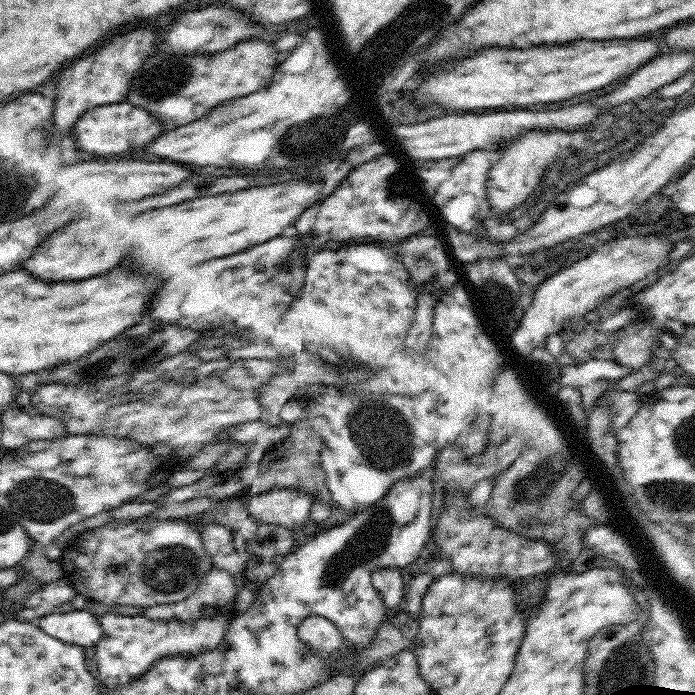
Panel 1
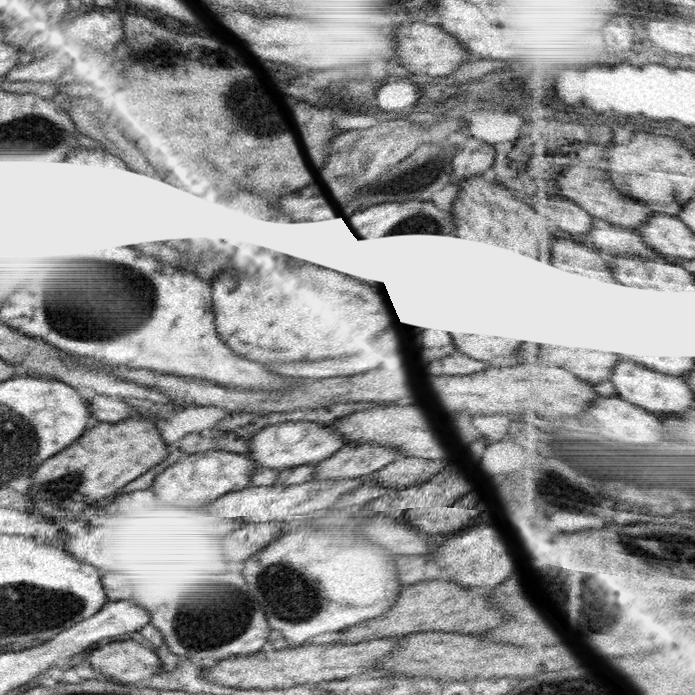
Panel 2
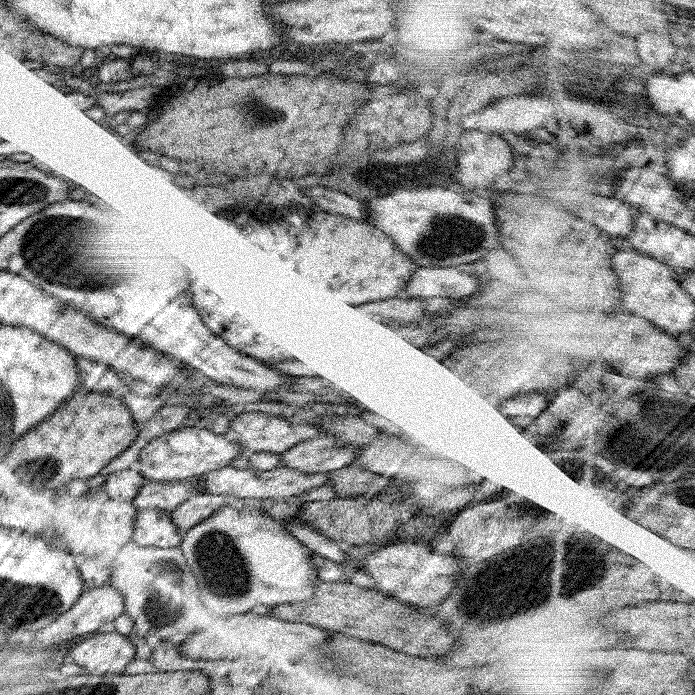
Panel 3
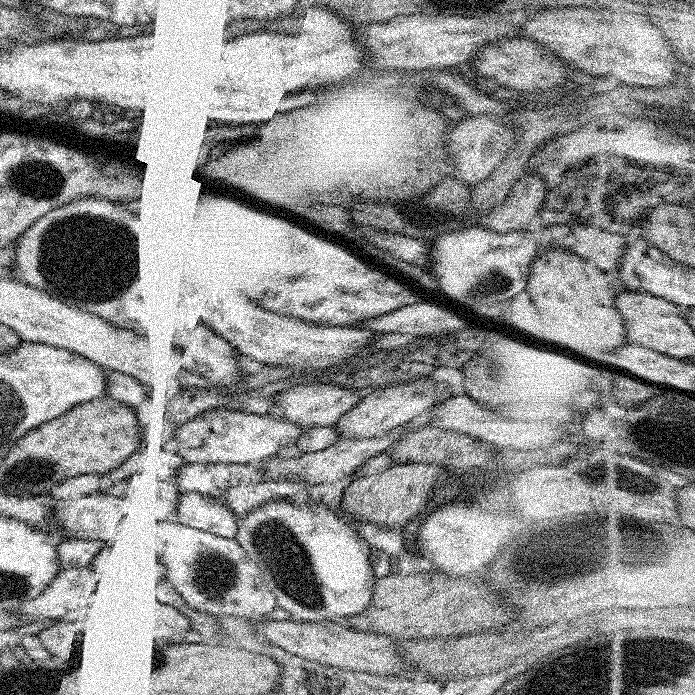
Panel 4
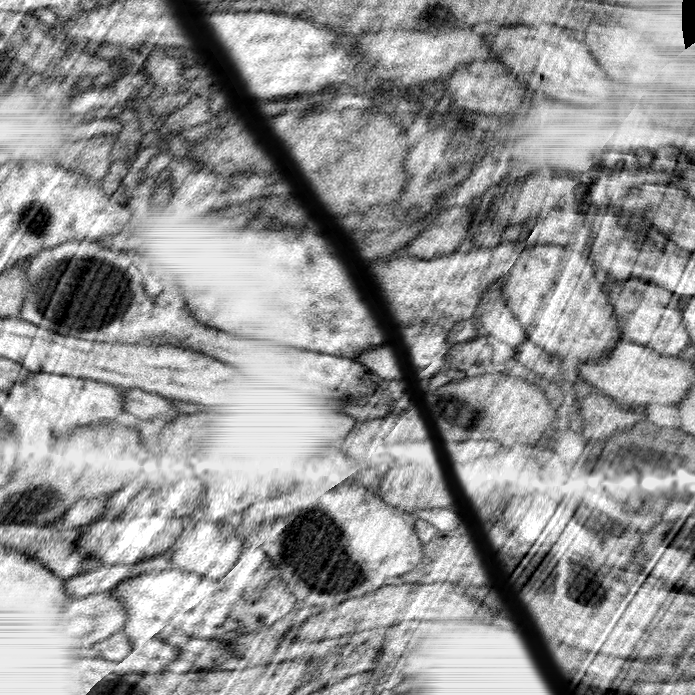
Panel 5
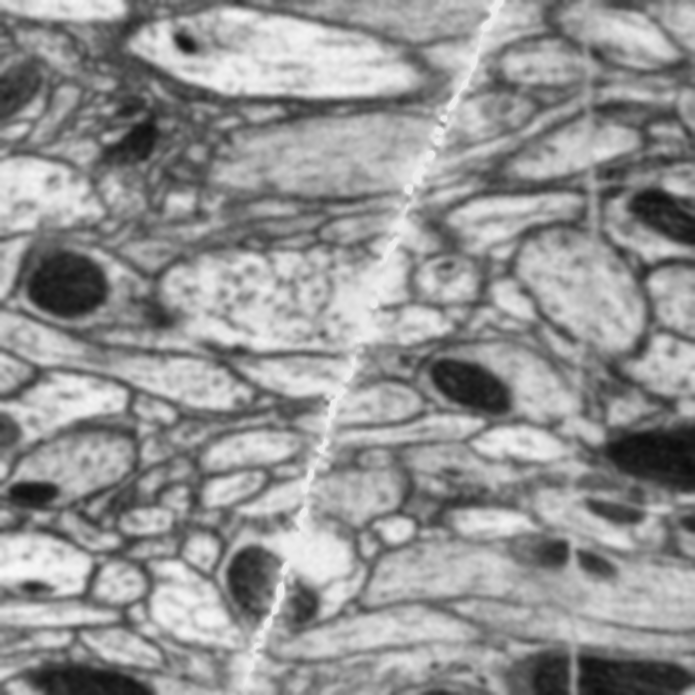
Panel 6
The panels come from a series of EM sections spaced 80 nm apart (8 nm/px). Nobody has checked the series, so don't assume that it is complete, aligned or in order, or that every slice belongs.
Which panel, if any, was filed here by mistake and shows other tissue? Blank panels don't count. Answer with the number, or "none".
1

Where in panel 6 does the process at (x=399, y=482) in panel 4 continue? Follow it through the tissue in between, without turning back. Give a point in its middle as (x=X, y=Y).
(x=359, y=496)

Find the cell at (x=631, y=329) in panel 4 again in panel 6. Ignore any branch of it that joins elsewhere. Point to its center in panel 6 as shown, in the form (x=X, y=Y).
(x=687, y=299)

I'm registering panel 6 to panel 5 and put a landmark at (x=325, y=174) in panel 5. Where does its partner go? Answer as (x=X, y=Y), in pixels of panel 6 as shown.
(x=360, y=165)

